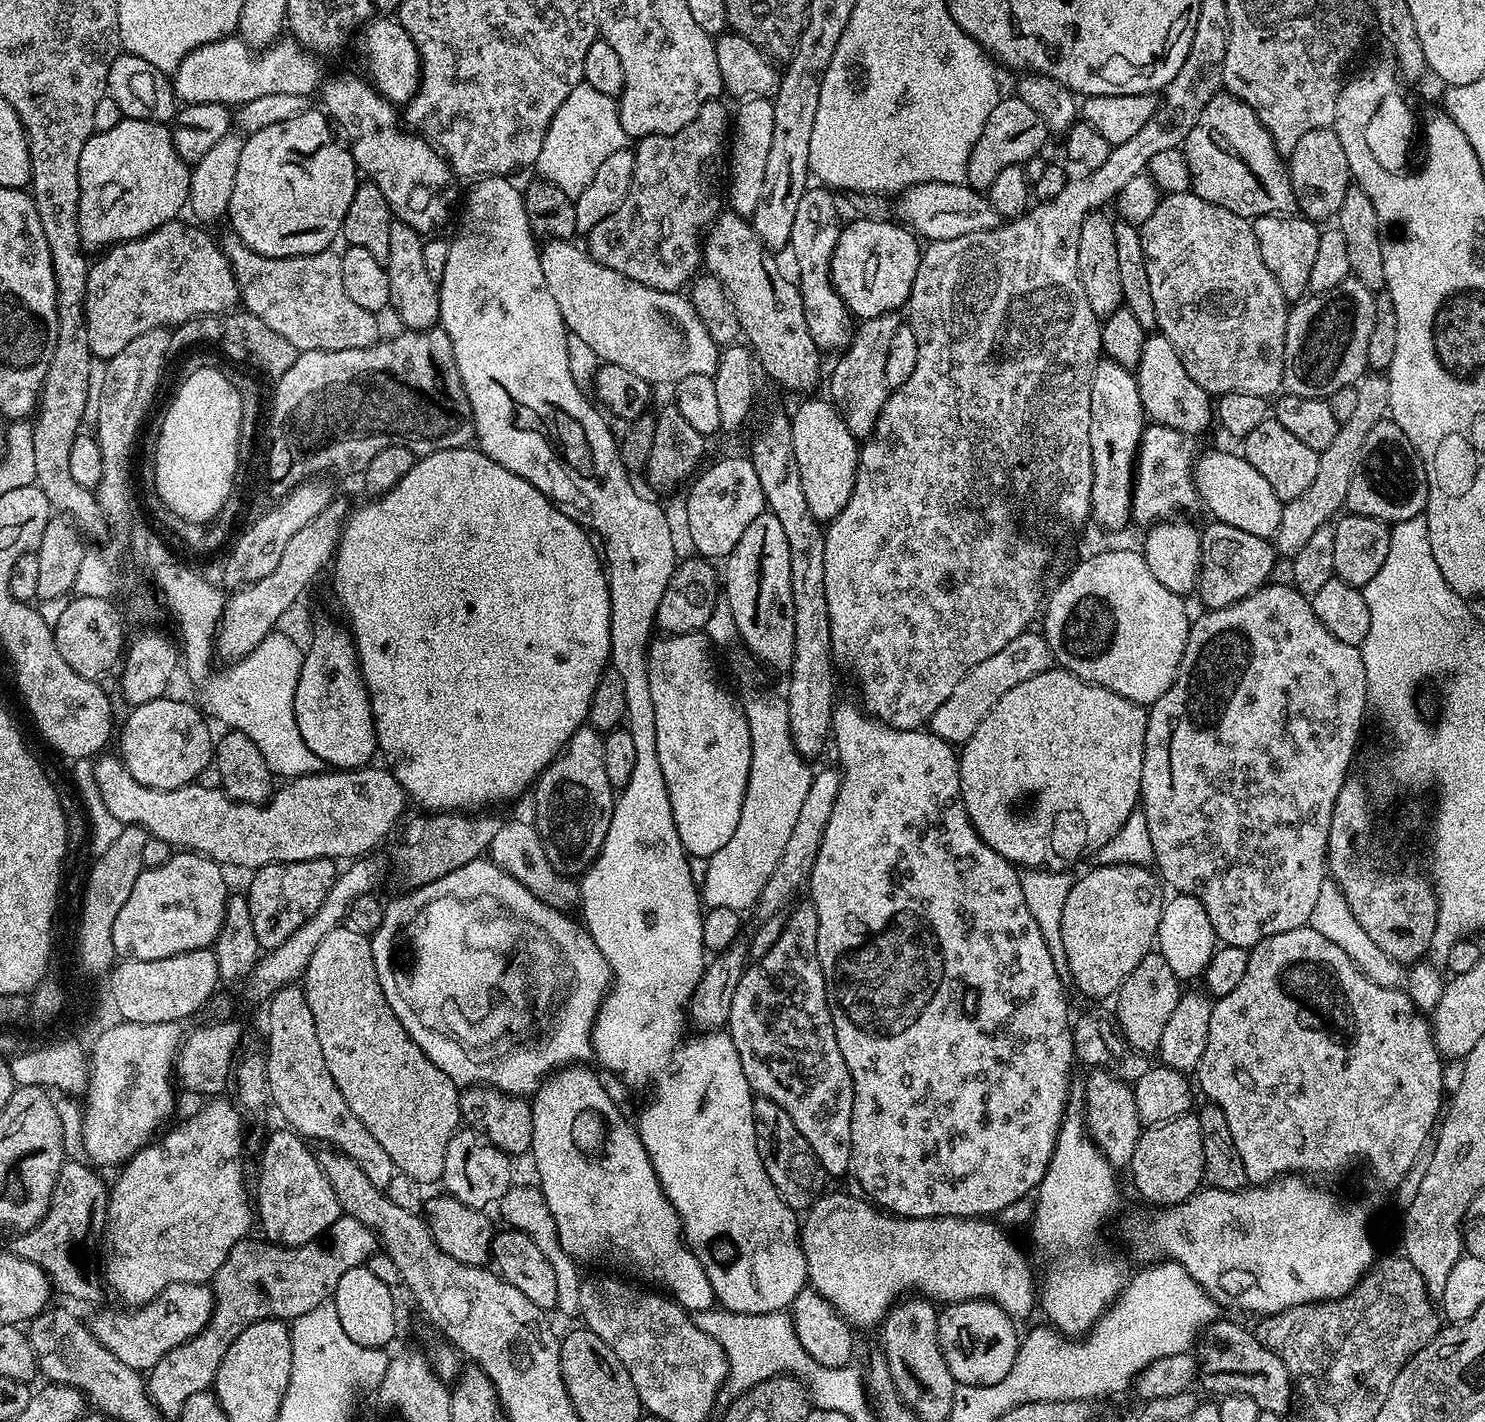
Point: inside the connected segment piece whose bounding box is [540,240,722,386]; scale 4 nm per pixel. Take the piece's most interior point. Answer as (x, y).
(658, 335)

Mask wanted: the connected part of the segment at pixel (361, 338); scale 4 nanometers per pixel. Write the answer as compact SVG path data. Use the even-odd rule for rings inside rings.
M228 234L222 240L222 247L236 275L243 307L262 318L270 330L282 334L282 338L300 352L371 348L381 339L377 313L362 310L362 306L357 306L350 294L346 294L346 286L342 286L339 251L266 258L251 252L235 234Z

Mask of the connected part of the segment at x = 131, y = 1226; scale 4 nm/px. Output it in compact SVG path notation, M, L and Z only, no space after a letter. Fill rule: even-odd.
M212 1098L207 1101L208 1104L205 1108L200 1108L196 1113L193 1114L192 1117L189 1118L185 1124L180 1125L178 1128L174 1129L173 1132L165 1131L163 1135L159 1137L155 1142L149 1142L144 1145L143 1148L140 1149L139 1152L135 1152L134 1155L131 1156L130 1159L126 1161L126 1163L119 1169L120 1172L116 1176L116 1181L111 1181L110 1191L108 1194L108 1223L102 1233L102 1248L104 1244L104 1280L106 1283L112 1287L112 1292L117 1296L118 1299L121 1300L121 1305L124 1306L139 1306L142 1304L148 1304L152 1299L155 1298L158 1294L162 1294L162 1290L166 1290L166 1286L170 1286L171 1284L177 1284L178 1282L190 1282L191 1284L208 1284L213 1281L215 1278L215 1272L218 1270L220 1266L224 1263L227 1256L234 1249L235 1244L245 1239L249 1235L248 1232L251 1228L254 1228L254 1200L250 1195L250 1184L244 1181L244 1120L245 1117L242 1115L241 1109L237 1107L235 1103L231 1099L224 1100L228 1098Z

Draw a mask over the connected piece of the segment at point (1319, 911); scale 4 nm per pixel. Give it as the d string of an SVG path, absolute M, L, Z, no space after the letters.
M1326 882L1322 886L1322 890L1318 894L1318 902L1314 902L1314 914L1310 926L1314 930L1318 930L1318 934L1330 938L1330 942L1334 942L1334 946L1346 950L1346 958L1354 961L1358 970L1362 970L1362 974L1366 974L1366 978L1370 978L1370 982L1383 988L1395 986L1407 992L1409 998L1421 1010L1435 1008L1445 985L1445 981L1440 980L1439 970L1431 968L1428 962L1417 962L1407 968L1405 965L1394 962L1394 958L1390 958L1390 954L1382 954L1382 950L1378 950L1378 946L1374 946L1370 934L1366 934L1366 930L1362 930L1362 926L1358 926L1358 918L1354 918L1350 906L1346 906L1346 898L1335 882Z

